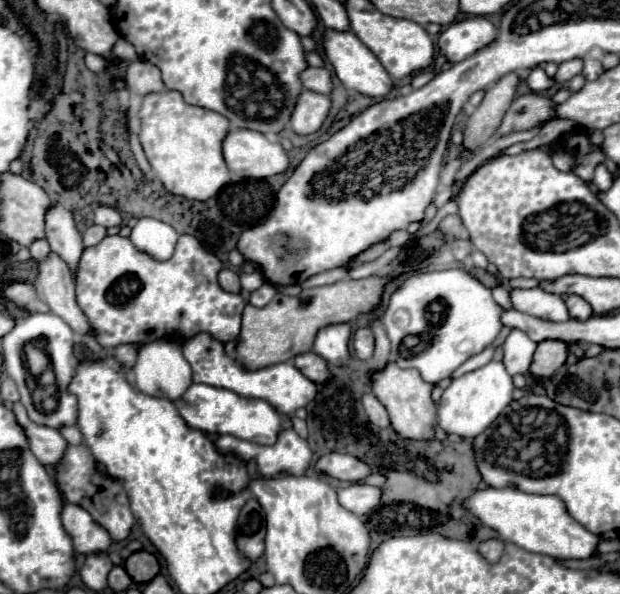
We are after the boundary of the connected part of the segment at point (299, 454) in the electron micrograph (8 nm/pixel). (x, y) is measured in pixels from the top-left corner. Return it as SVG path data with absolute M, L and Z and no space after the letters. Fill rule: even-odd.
M293 429L279 433L277 443L271 447L257 445L251 441L241 441L231 435L221 435L215 445L219 451L235 453L243 461L255 459L259 471L267 477L275 477L281 473L299 477L305 475L313 463L313 455L307 441L301 439Z

